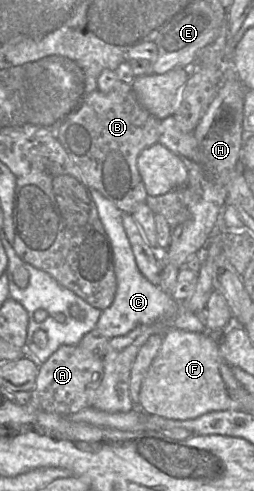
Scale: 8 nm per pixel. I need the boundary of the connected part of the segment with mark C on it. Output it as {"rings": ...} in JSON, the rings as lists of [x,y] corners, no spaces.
{"rings":[[[89,187],[89,190],[111,243],[117,282],[114,301],[110,307],[102,311],[94,330],[102,336],[113,338],[125,336],[141,325],[166,322],[174,329],[205,332],[203,320],[199,315],[187,310],[171,294],[166,293],[159,285],[152,284],[142,275],[123,226],[124,213],[94,188]]]}

